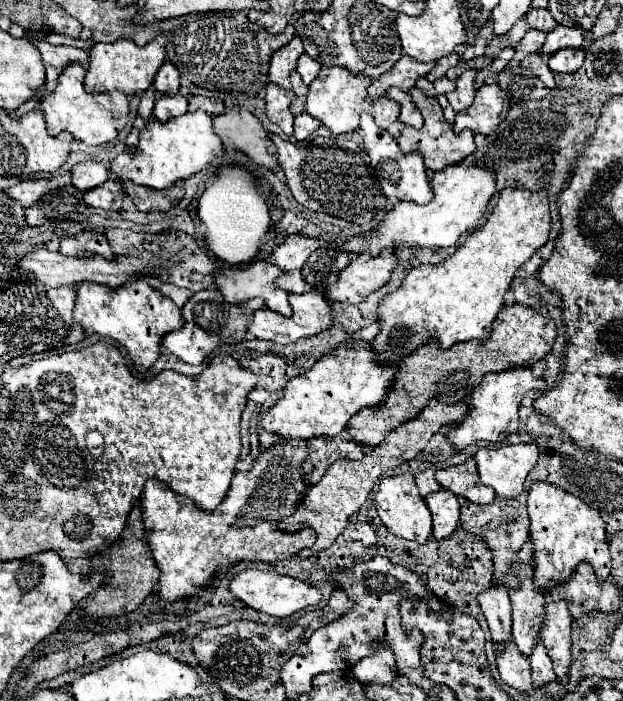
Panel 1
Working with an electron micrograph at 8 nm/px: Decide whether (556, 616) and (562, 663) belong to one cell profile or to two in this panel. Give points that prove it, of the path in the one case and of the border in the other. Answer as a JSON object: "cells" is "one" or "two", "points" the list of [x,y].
{"cells":"one","points":[[553,628],[563,662]]}

